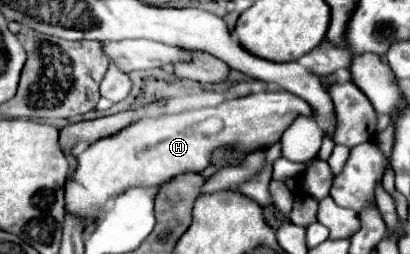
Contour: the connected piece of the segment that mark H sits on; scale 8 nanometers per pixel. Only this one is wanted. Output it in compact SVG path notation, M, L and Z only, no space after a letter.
M263 91L229 99L215 107L185 109L181 113L139 119L131 127L117 131L117 135L99 139L77 157L73 179L65 185L67 209L73 215L79 215L85 223L95 221L109 197L123 193L129 187L161 185L171 177L201 171L209 165L209 153L221 145L235 145L247 153L271 147L299 115L313 115L303 99L289 91Z

